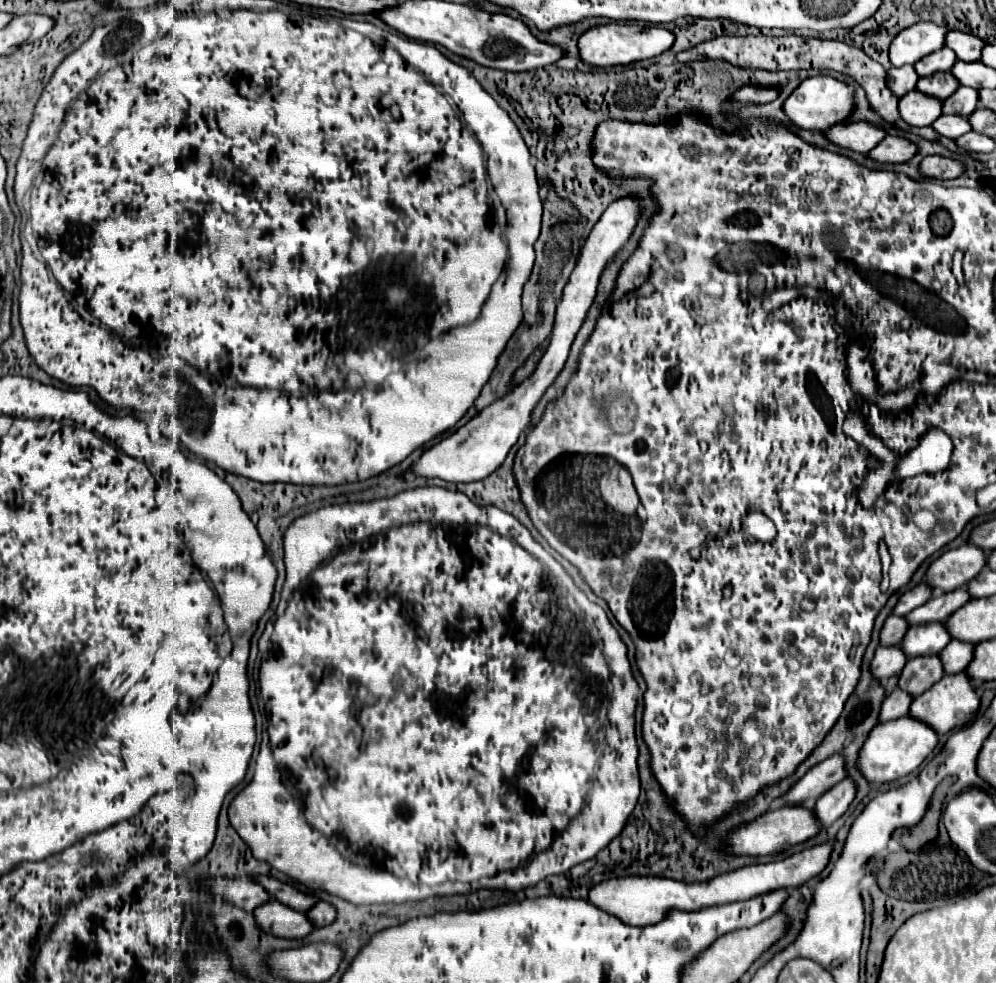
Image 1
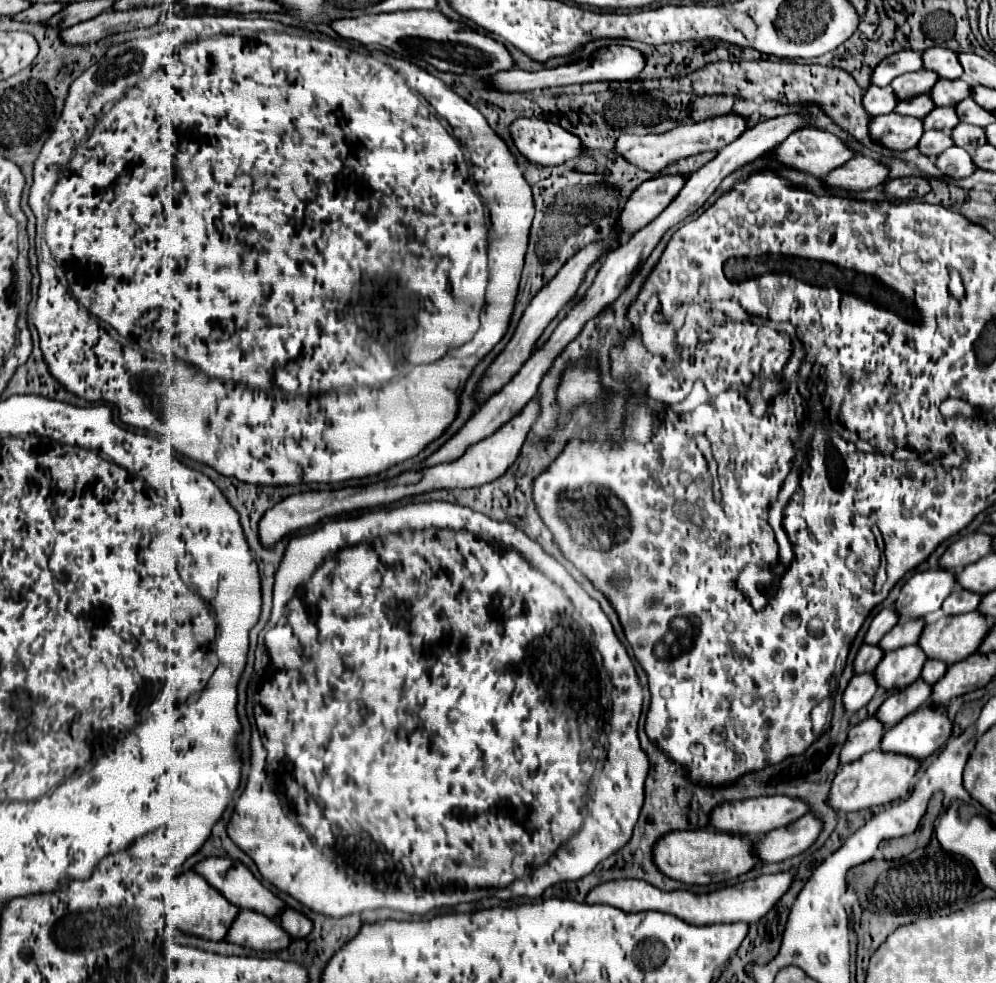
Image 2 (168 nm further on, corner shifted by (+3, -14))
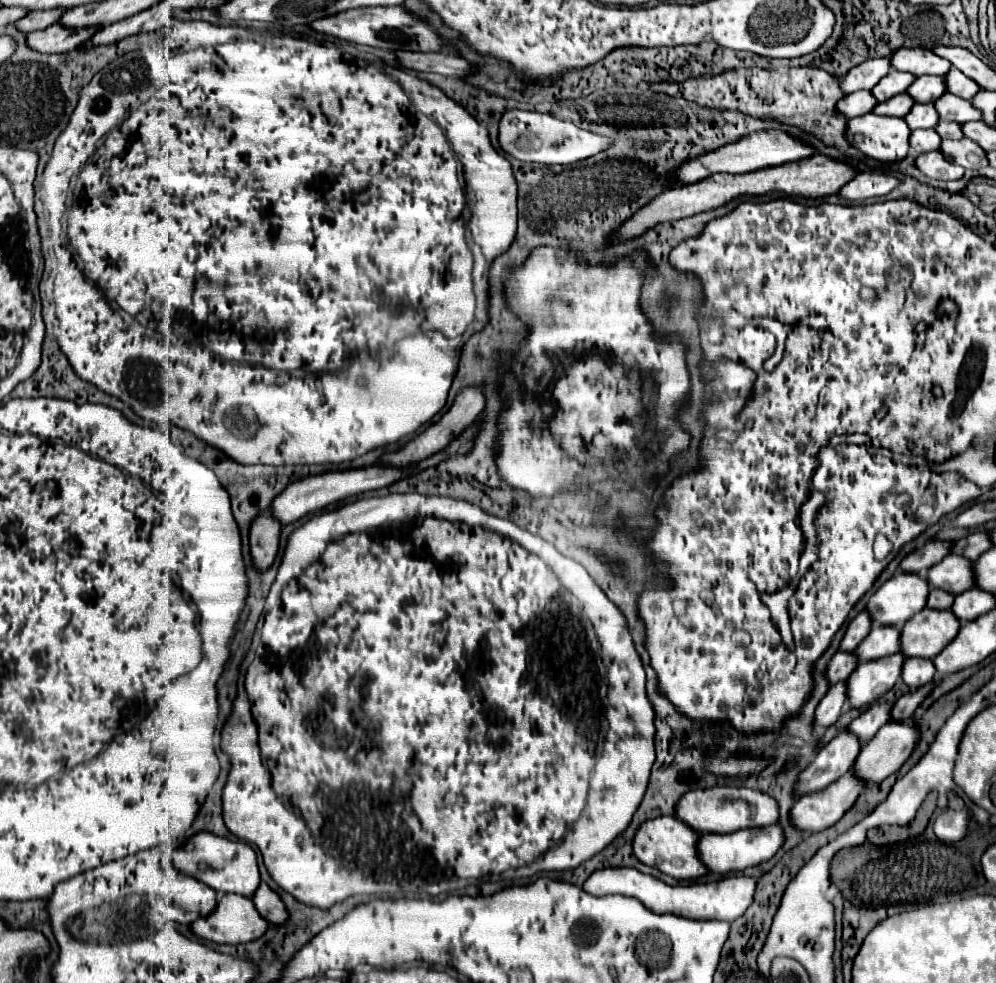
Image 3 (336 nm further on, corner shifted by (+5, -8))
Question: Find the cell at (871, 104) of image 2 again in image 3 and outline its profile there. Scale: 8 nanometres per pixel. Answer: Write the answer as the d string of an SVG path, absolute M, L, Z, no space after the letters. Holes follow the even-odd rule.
M860 90L860 92L854 92L854 94L844 96L838 102L838 110L844 116L848 116L848 118L856 118L856 116L862 116L862 114L872 112L872 108L876 104L878 104L878 100L872 96L870 90Z

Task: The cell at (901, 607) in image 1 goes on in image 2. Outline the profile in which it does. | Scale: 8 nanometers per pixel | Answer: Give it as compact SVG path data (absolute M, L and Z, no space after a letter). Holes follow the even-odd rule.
M892 608L880 610L880 612L874 616L874 620L872 620L872 624L870 624L870 628L868 628L866 636L864 636L864 642L866 642L866 644L872 644L872 646L878 644L880 638L882 638L896 622L898 622L898 614L894 614Z

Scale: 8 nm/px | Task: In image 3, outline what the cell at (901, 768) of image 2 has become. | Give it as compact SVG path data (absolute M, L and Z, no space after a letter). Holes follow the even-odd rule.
M854 774L842 776L820 792L800 796L792 808L792 822L804 832L822 832L836 824L854 806L866 784Z

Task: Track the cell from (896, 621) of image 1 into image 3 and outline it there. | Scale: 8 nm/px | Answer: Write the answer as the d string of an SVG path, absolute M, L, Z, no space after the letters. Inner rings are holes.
M838 652L838 654L834 654L834 658L828 662L830 684L846 680L850 676L850 672L854 672L856 666L858 666L858 660L856 660L856 656L852 652Z

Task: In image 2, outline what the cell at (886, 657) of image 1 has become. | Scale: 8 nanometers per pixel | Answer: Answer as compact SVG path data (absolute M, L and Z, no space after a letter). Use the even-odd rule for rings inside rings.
M858 674L858 676L854 676L850 680L850 684L848 684L848 688L842 694L844 710L848 714L858 712L860 708L864 708L872 700L876 690L878 690L878 686L876 686L872 674Z

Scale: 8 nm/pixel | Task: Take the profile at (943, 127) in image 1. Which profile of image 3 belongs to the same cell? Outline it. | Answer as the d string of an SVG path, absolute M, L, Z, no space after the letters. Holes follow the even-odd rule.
M914 130L910 136L910 146L916 154L936 150L940 148L940 144L942 144L942 138L938 136L936 130Z

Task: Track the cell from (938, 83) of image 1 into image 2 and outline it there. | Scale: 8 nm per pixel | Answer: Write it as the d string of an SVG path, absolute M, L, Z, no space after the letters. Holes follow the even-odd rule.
M920 94L918 98L906 98L896 104L894 112L902 116L914 116L914 118L924 118L930 110L934 108L934 102L930 102L928 94Z

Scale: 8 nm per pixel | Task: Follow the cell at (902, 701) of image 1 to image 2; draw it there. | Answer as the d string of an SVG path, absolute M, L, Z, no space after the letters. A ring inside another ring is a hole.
M872 716L866 718L864 722L852 726L848 730L848 738L846 738L846 742L842 746L842 752L838 756L840 766L856 762L864 754L876 750L878 744L880 744L880 740L882 740L882 734L884 734L882 724L876 718L872 718Z

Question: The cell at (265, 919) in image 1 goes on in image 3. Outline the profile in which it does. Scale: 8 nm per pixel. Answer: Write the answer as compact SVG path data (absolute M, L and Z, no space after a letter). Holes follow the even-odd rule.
M236 894L220 896L212 916L192 924L196 936L218 944L252 942L264 936L268 928L270 924L256 912L252 900Z

